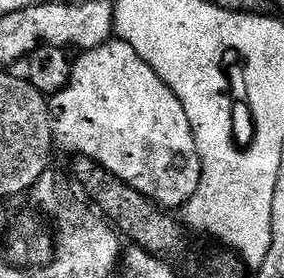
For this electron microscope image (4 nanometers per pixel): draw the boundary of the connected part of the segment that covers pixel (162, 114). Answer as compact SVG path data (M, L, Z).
M113 39L79 56L75 58L70 83L50 101L53 110L60 109L60 119L58 115L54 125L55 136L64 140L70 152L88 158L165 210L179 210L198 191L199 181L204 176L196 132L180 96L140 58L139 49L126 41Z

